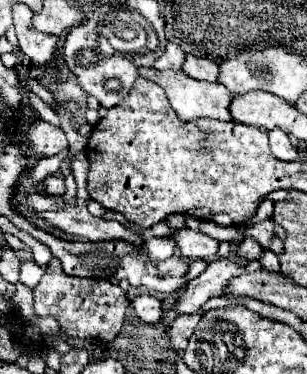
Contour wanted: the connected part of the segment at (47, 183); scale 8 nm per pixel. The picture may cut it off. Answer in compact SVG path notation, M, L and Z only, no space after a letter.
M52 174L44 180L44 190L48 196L62 196L64 194L64 178L58 174Z

